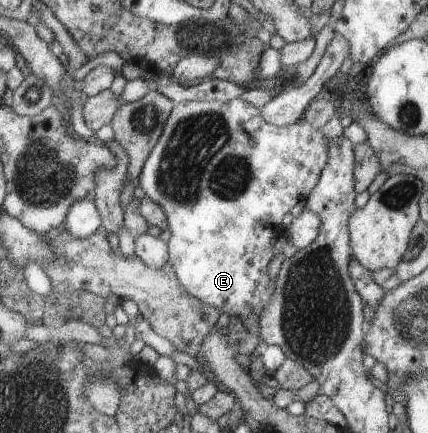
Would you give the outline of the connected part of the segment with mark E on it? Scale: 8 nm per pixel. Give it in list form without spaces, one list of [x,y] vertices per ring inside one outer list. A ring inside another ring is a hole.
[[[234,98],[230,101],[187,101],[175,104],[164,124],[162,135],[142,166],[137,183],[142,187],[146,197],[157,203],[166,214],[171,233],[170,239],[167,241],[169,262],[188,295],[209,305],[210,308],[218,310],[221,314],[226,313],[229,319],[238,317],[244,327],[252,321],[259,321],[263,310],[271,302],[275,290],[275,281],[268,274],[268,263],[275,256],[272,247],[274,241],[283,234],[282,218],[290,212],[294,205],[298,205],[303,199],[306,200],[319,182],[318,178],[323,172],[324,166],[327,166],[330,140],[331,136],[322,135],[320,131],[310,127],[303,119],[284,127],[269,124],[263,120],[261,108],[249,104],[242,98]]]

